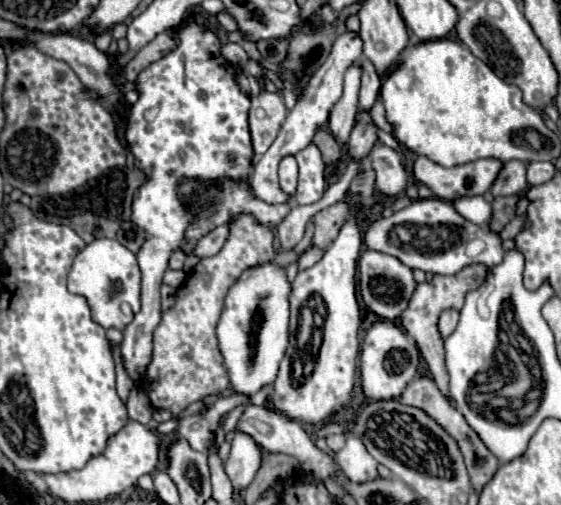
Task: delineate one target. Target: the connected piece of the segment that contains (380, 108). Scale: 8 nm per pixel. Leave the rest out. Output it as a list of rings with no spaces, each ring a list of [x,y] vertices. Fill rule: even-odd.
[[[378,100],[376,104],[374,104],[374,108],[370,110],[370,116],[372,116],[372,120],[376,122],[376,126],[378,128],[382,128],[384,132],[392,132],[392,126],[388,124],[388,120],[386,120],[386,110],[384,110],[384,104]]]

